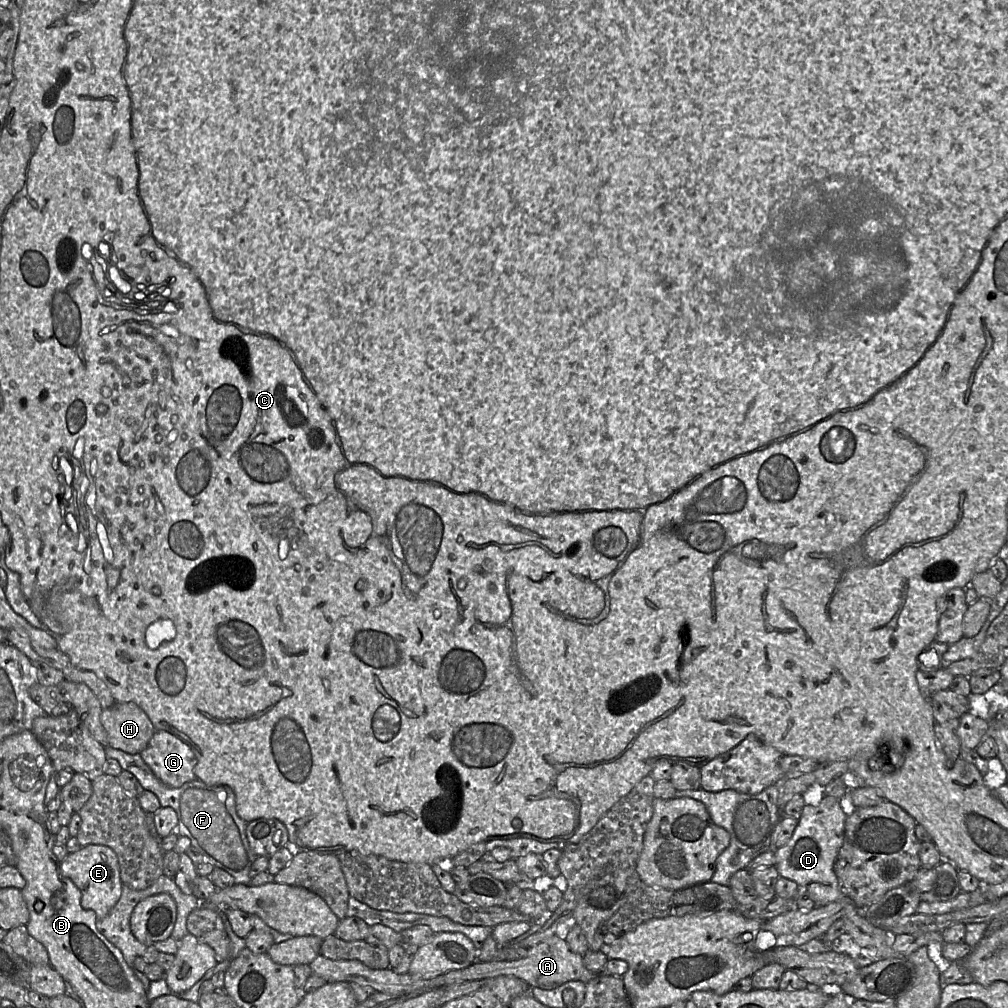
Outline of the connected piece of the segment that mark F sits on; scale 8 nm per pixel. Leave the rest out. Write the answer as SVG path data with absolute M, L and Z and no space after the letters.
M105 747L107 758L114 758L121 768L132 773L144 790L154 793L160 807L171 807L177 814L177 831L179 836L190 839L191 845L204 857L204 861L233 876L235 884L249 885L250 869L257 858L246 836L247 823L236 812L235 794L230 787L206 785L199 779L171 788L163 784L144 762L140 754L128 754L122 750Z

